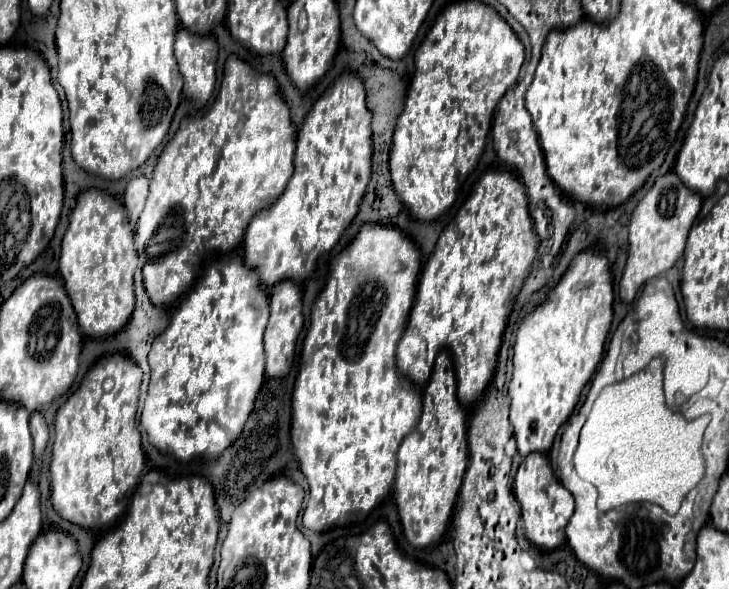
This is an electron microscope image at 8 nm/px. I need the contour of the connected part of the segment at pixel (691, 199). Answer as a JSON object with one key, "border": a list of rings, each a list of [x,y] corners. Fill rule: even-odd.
{"border":[[[669,172],[651,186],[651,190],[643,196],[639,206],[635,208],[629,224],[629,256],[623,270],[623,278],[619,282],[619,296],[623,302],[631,302],[637,290],[653,276],[667,272],[679,260],[683,260],[687,234],[703,206],[703,198],[683,186],[675,172]]]}

